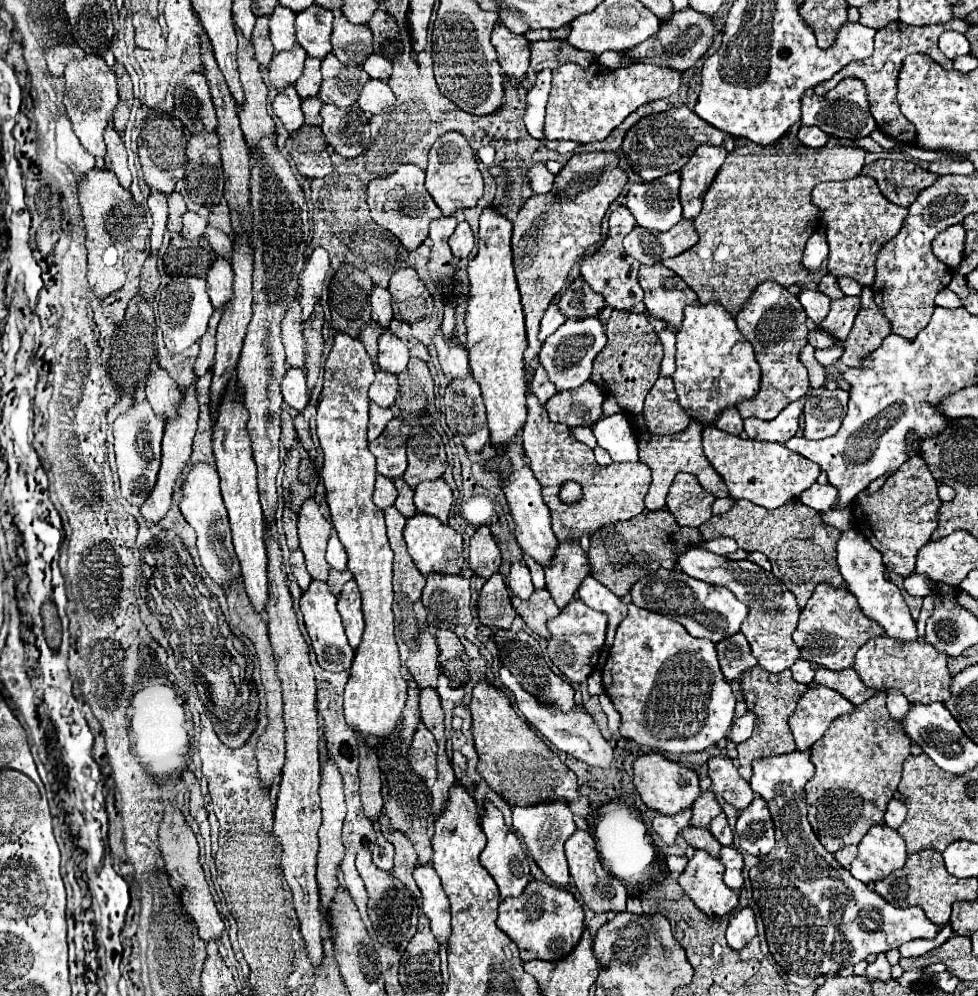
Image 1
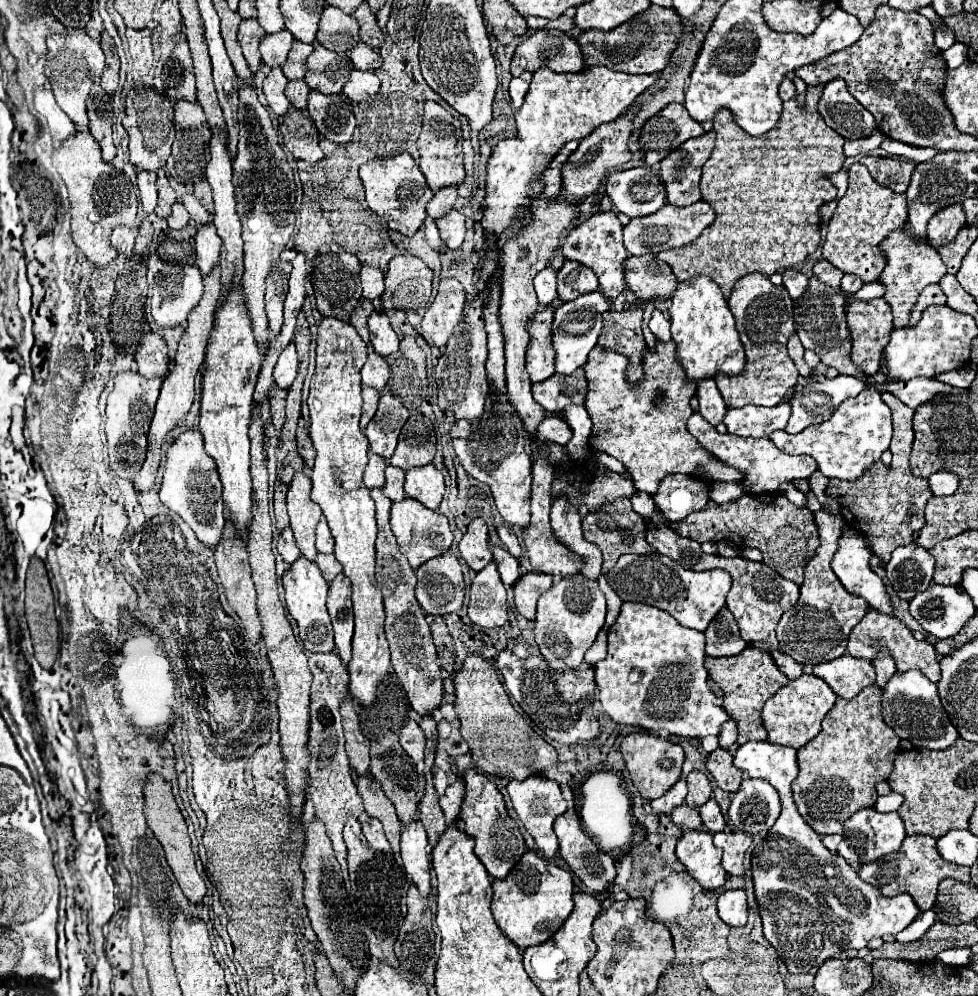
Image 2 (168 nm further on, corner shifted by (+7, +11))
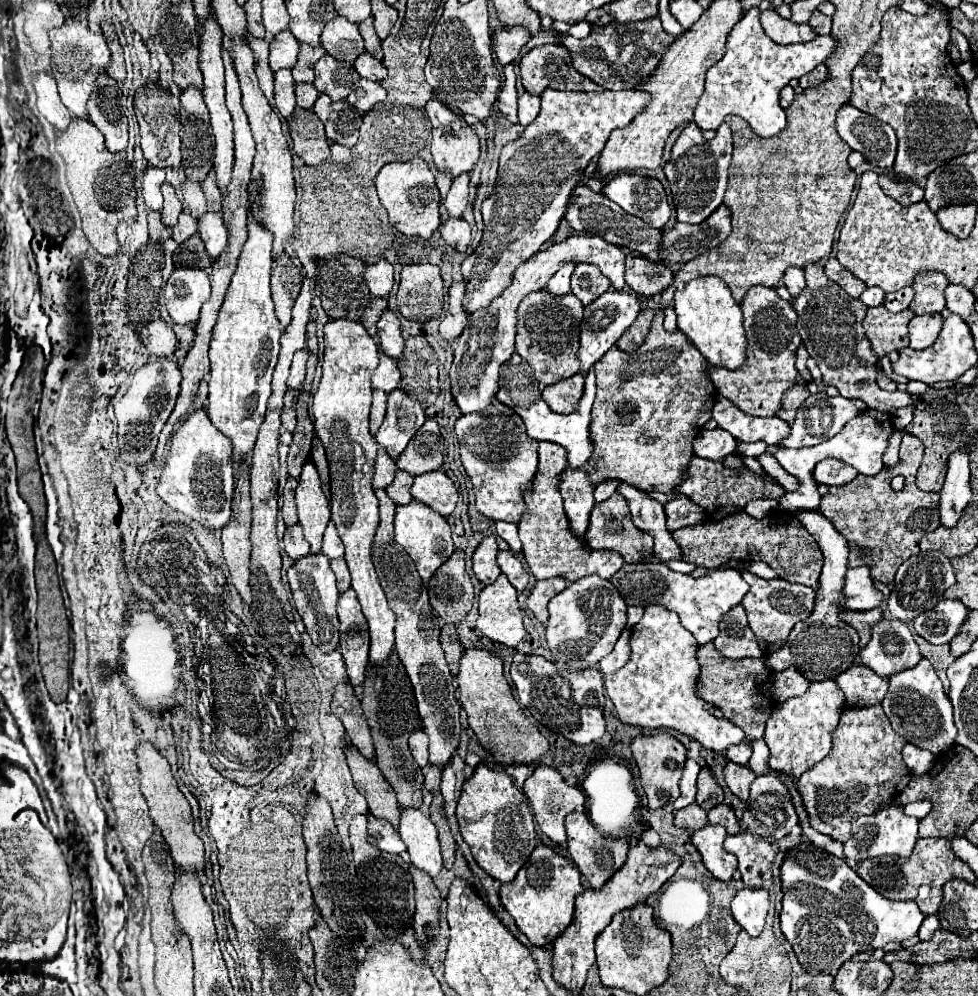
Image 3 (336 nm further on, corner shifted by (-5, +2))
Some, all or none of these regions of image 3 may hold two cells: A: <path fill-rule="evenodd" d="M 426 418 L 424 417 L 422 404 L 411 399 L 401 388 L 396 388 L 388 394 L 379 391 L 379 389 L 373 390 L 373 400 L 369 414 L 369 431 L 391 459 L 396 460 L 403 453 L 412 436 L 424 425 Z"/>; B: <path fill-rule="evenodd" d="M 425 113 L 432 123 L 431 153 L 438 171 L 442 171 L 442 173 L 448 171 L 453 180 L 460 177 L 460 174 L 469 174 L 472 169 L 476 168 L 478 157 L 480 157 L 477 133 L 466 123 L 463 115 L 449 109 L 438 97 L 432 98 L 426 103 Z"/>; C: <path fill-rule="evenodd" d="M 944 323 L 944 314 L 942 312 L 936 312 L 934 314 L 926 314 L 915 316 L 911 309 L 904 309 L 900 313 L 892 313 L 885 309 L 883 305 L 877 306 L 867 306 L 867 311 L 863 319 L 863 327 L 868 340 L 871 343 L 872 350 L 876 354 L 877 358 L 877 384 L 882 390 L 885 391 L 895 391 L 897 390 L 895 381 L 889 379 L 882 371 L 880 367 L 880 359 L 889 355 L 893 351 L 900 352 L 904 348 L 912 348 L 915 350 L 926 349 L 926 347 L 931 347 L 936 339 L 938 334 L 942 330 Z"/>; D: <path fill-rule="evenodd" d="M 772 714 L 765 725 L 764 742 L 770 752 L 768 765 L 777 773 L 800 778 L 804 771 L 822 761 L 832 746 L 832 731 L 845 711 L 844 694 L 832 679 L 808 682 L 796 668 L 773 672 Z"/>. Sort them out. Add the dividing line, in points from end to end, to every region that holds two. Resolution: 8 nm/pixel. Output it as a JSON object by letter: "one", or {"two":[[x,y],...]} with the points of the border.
{"A":{"two":[[387,394],[385,416],[374,435]]},"B":"one","C":{"two":[[915,316],[907,325],[909,347]]},"D":{"two":[[810,682],[802,694],[797,694],[781,702],[774,703]]}}

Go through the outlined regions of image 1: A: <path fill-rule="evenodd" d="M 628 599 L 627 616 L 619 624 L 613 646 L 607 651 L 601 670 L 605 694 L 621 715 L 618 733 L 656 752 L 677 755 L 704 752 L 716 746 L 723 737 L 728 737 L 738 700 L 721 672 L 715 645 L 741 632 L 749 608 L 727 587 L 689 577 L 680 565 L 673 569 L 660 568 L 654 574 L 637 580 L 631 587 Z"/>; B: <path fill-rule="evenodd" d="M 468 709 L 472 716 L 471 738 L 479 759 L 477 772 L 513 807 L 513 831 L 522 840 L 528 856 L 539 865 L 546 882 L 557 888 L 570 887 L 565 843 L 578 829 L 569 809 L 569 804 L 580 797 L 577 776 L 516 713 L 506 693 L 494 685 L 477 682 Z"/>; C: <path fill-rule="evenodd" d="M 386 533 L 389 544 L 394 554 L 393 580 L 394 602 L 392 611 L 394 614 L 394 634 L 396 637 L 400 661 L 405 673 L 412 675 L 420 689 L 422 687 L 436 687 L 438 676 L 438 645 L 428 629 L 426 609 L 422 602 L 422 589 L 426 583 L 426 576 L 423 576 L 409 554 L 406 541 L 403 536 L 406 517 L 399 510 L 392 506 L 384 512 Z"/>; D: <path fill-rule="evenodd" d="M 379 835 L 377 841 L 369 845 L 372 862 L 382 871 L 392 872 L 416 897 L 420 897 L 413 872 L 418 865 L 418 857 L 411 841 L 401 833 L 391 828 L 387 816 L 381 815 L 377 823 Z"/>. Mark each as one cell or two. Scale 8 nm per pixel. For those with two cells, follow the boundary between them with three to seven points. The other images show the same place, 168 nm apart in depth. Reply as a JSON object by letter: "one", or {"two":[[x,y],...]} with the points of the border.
{"A":{"two":[[628,600],[643,608],[673,618],[692,636],[707,638],[715,644]]},"B":{"two":[[568,804],[562,801],[554,801],[513,807]]},"C":"one","D":{"two":[[379,833],[393,848],[392,871]]}}

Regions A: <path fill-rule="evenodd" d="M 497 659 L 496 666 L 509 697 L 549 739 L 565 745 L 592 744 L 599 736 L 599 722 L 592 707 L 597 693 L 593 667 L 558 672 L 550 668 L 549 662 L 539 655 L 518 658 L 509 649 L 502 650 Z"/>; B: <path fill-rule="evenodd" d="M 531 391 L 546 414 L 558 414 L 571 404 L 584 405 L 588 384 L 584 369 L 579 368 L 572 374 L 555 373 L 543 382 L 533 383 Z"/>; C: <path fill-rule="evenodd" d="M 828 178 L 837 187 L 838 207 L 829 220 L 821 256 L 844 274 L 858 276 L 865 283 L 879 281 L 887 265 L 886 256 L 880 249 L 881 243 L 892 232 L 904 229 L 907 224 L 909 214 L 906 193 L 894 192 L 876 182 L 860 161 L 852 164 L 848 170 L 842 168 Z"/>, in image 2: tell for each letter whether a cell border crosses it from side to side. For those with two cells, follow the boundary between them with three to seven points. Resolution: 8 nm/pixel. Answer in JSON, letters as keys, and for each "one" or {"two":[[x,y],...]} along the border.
{"A":"one","B":"one","C":{"two":[[848,170],[847,188],[841,196],[838,196]]}}

